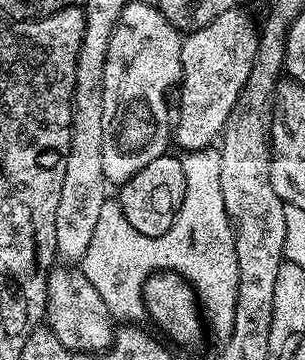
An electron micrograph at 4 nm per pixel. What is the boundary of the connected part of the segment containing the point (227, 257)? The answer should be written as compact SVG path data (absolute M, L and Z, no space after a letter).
M211 147L208 149L192 149L185 154L182 166L184 167L184 175L186 176L186 190L184 191L184 199L182 200L182 206L180 211L174 217L172 227L168 227L168 231L164 235L159 237L149 237L148 235L140 235L140 231L136 231L132 227L132 223L128 223L128 219L124 219L122 209L118 205L117 200L107 199L104 203L104 207L100 207L100 216L96 219L96 231L92 231L92 241L88 243L88 251L82 257L80 262L80 268L83 275L88 279L88 283L92 283L92 287L96 287L96 291L100 291L100 299L104 299L104 303L110 309L111 314L119 322L122 323L142 323L147 320L146 304L142 298L142 288L144 283L150 278L151 273L159 271L173 271L185 277L194 287L194 292L198 295L198 300L204 306L205 316L218 329L223 329L223 334L229 335L233 331L233 313L236 311L237 303L237 287L238 287L238 269L237 269L237 255L236 255L236 243L234 242L234 229L230 225L230 219L228 212L224 207L224 196L221 195L220 189L220 161L221 155L217 148Z

